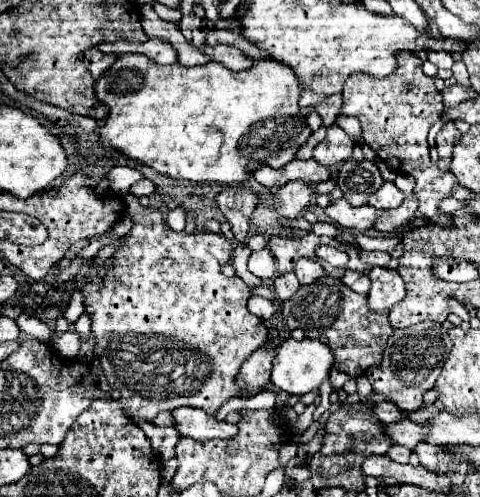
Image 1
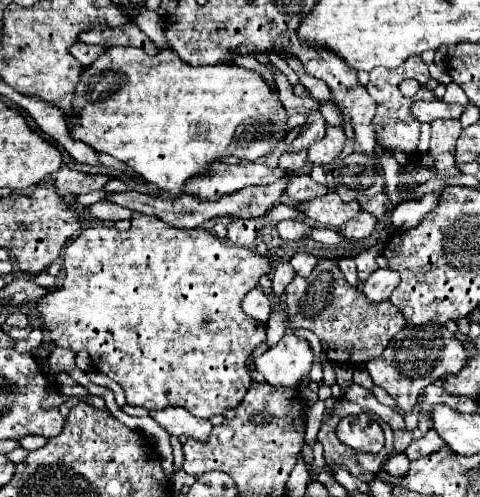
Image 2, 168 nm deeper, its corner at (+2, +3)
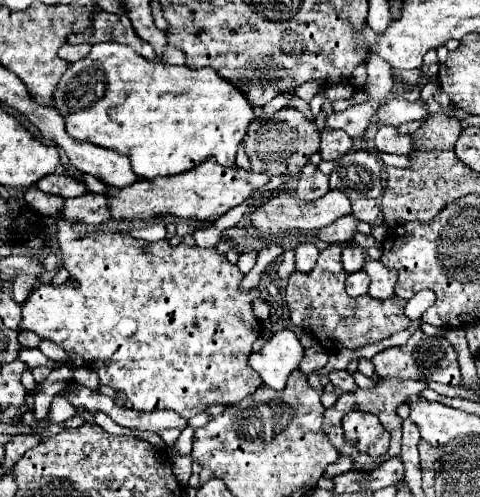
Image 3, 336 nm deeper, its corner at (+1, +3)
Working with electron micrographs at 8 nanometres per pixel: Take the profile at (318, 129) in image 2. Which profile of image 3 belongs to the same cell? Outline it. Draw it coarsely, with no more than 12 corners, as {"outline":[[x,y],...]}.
{"outline":[[255,112],[245,134],[251,170],[297,176],[319,150],[315,122],[275,144],[275,112]]}

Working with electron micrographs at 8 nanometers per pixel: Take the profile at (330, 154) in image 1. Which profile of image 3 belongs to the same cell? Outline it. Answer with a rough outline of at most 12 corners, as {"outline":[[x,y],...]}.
{"outline":[[325,128],[319,154],[339,160],[353,148],[343,130]]}

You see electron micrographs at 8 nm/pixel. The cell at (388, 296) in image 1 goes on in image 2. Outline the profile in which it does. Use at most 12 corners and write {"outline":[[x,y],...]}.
{"outline":[[394,270],[370,274],[362,284],[372,302],[388,300],[400,282]]}

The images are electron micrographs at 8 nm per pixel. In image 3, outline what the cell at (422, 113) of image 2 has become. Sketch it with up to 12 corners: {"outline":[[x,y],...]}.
{"outline":[[391,96],[373,116],[371,124],[401,126],[427,116],[415,100]]}

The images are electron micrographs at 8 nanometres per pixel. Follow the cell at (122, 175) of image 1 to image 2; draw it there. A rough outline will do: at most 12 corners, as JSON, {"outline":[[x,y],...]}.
{"outline":[[60,168],[50,176],[60,194],[102,190],[114,178]]}

